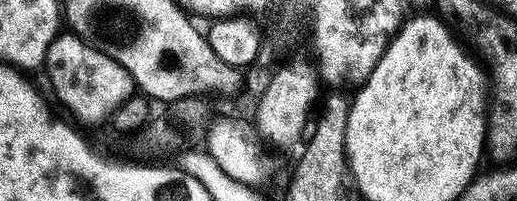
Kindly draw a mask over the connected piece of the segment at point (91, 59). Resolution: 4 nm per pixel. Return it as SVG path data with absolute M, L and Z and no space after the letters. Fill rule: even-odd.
M72 32L58 33L57 39L47 48L47 56L43 67L49 73L49 82L57 93L57 98L78 118L89 126L97 126L100 122L108 123L113 114L128 98L134 97L133 78L111 56L102 50L96 50L90 42L77 37Z

